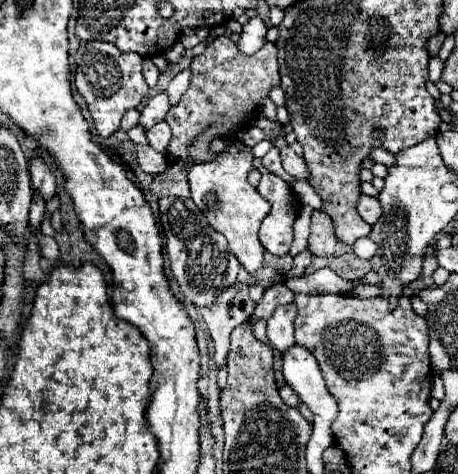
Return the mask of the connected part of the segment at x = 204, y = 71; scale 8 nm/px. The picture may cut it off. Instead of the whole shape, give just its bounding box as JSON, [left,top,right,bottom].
[150,35,280,197]

